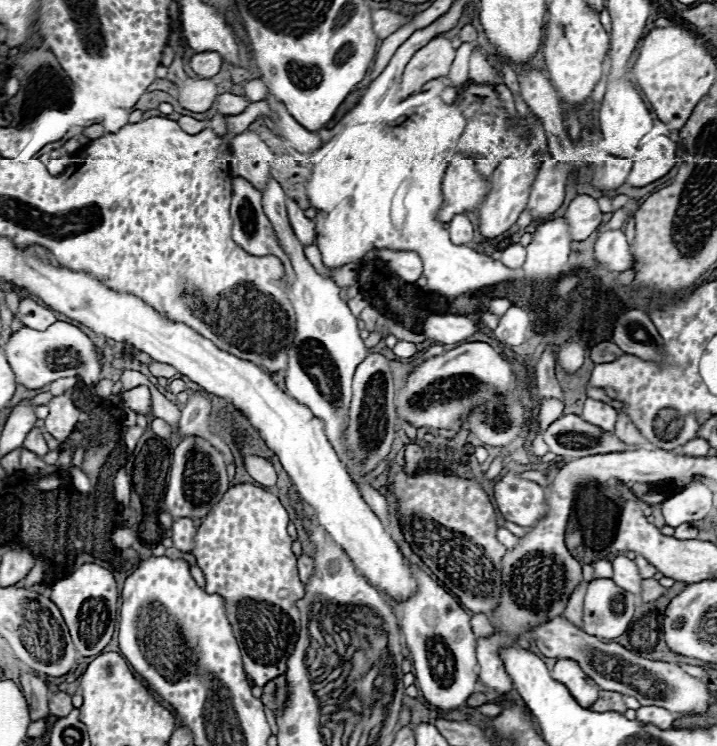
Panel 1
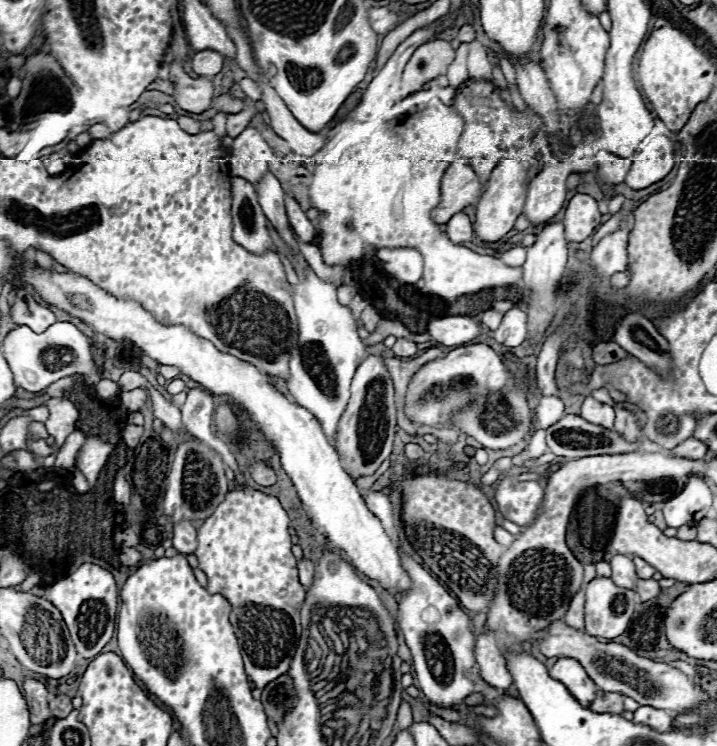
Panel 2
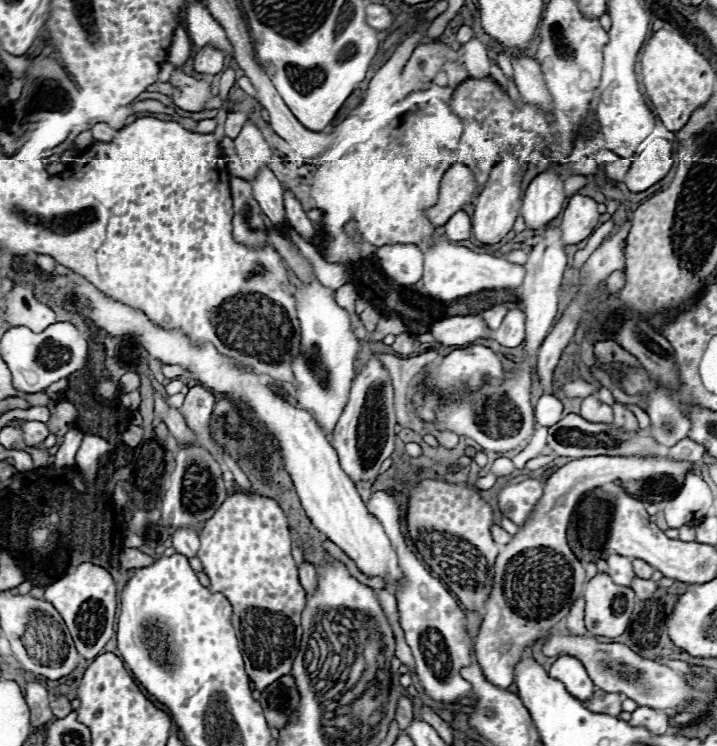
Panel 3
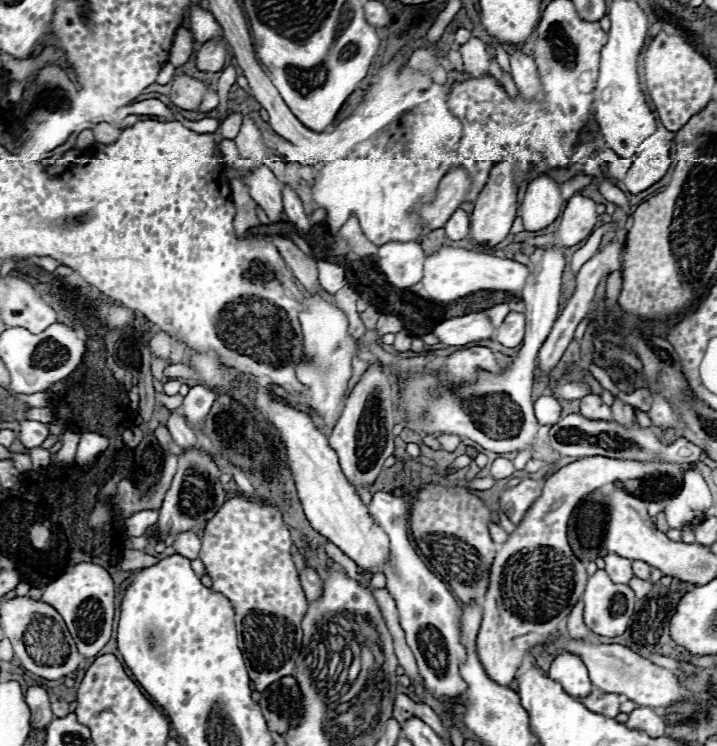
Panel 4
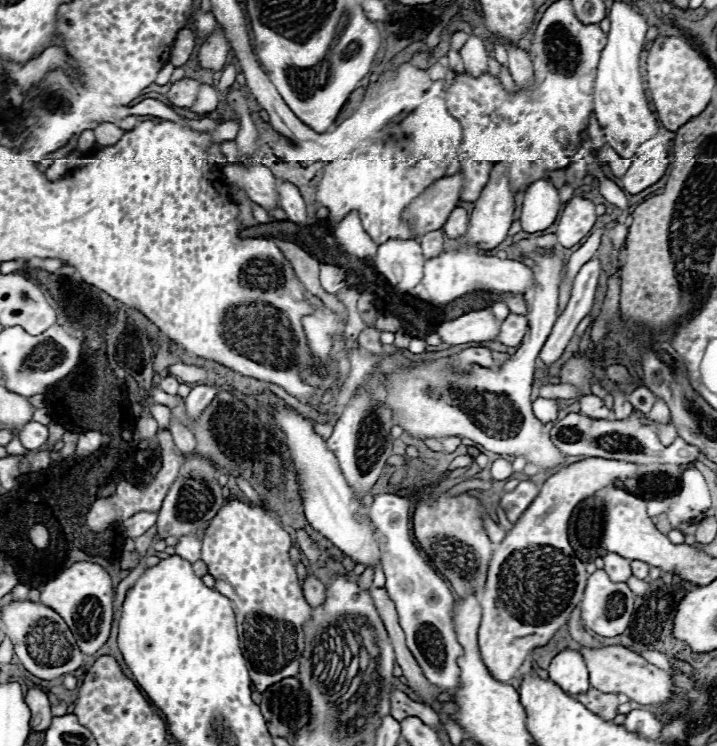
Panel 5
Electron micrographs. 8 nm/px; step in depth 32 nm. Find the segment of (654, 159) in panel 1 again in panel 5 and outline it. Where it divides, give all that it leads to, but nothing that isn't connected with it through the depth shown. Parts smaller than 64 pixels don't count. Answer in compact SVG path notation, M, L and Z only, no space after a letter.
M658 144L652 150L644 152L642 156L632 158L628 172L622 176L624 190L634 196L646 190L648 186L656 184L666 172L666 162L668 162L668 146L664 144Z

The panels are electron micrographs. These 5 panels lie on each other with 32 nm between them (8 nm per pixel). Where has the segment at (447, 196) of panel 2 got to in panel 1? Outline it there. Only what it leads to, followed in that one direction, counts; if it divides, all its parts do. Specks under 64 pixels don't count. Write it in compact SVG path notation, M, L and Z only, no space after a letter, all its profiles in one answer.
M456 156L446 168L442 180L444 202L438 212L438 218L442 222L450 222L454 214L462 214L466 210L478 208L484 196L488 194L488 190L490 190L490 182L478 174L476 162Z

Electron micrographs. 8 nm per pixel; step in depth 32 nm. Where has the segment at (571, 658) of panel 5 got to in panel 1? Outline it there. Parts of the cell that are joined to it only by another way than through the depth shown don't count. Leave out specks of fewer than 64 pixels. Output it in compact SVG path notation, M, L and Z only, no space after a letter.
M558 660L552 668L552 678L562 682L584 708L590 708L598 698L598 686L582 672L574 660Z

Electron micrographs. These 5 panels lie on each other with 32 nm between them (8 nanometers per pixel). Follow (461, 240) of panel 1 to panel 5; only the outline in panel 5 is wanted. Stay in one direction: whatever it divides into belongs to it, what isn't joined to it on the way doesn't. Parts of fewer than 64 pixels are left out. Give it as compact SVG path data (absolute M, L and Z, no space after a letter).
M454 208L454 212L448 216L446 224L444 224L444 232L450 238L458 238L466 232L468 226L468 214L464 208Z

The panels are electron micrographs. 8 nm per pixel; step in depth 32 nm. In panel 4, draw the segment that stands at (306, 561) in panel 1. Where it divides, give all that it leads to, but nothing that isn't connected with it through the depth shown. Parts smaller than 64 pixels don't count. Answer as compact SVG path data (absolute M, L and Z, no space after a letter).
M310 566L304 568L300 582L302 582L302 588L304 588L308 602L314 602L314 600L318 600L318 596L322 596L322 580L318 578L318 574Z

